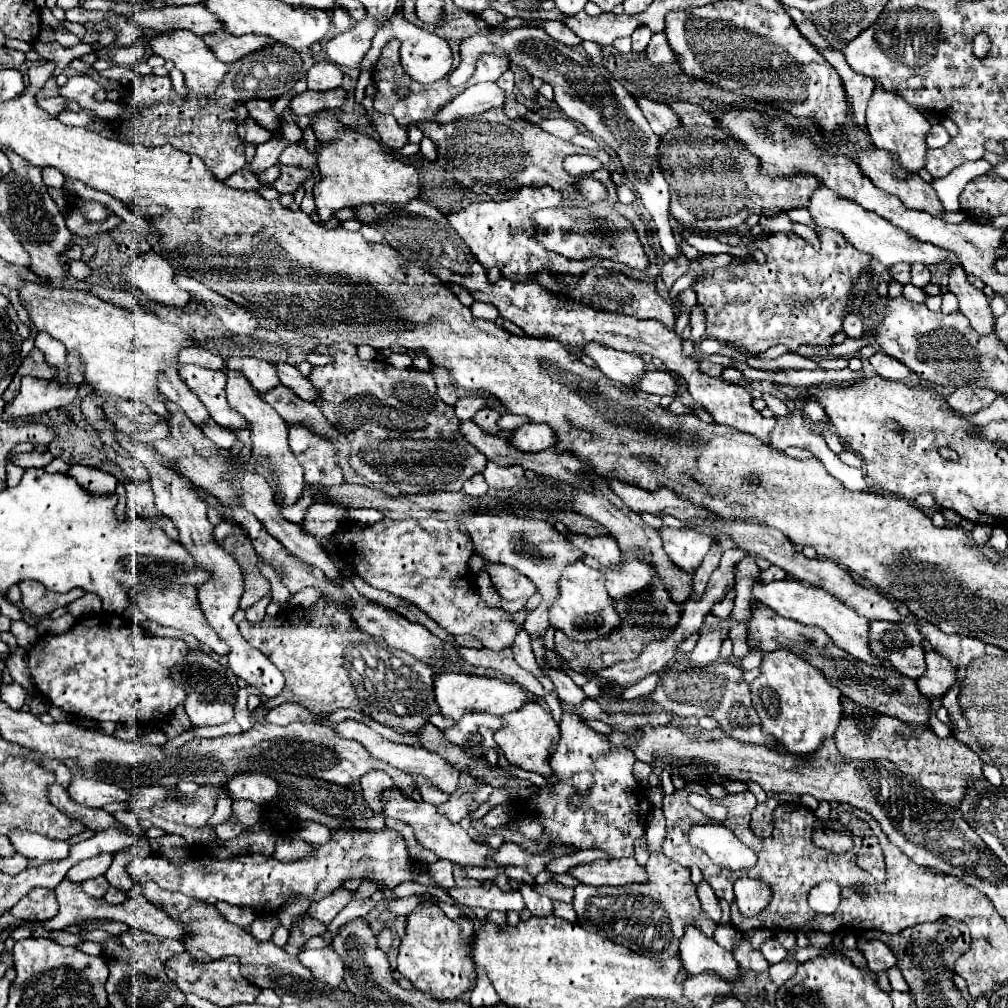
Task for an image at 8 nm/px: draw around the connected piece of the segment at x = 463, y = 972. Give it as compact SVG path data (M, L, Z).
M424 904L406 918L406 934L400 942L398 972L412 982L420 992L430 994L436 1000L456 1000L464 992L476 986L474 962L468 958L468 946L472 942L472 920L450 920L438 906Z

